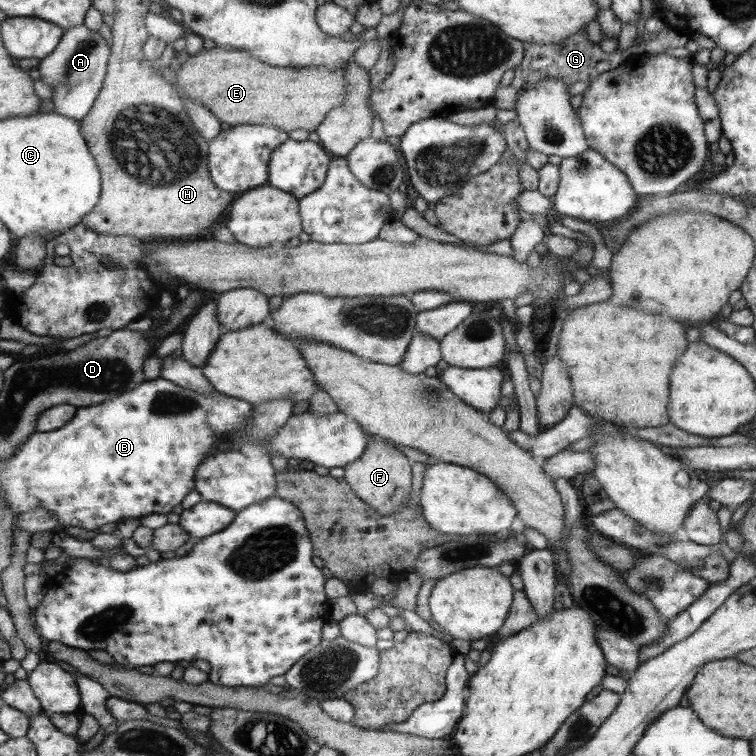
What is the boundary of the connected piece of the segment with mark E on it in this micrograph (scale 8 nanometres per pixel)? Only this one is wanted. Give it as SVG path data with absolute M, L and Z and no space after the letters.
M214 47L212 50L205 49L196 56L188 58L182 63L182 68L176 74L176 88L180 96L194 96L208 104L216 116L220 116L222 122L228 122L232 126L238 124L264 124L264 126L276 126L280 130L290 132L304 128L310 132L315 131L325 116L347 99L345 85L345 72L347 64L340 68L330 67L306 67L306 68L272 68L266 62L260 62L258 58L252 58L248 52L222 47Z

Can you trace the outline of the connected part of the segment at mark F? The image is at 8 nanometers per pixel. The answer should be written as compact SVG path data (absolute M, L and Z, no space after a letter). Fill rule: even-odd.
M369 438L369 446L365 454L354 463L347 464L342 468L344 472L343 480L355 490L356 496L360 497L371 509L375 509L380 516L392 516L402 509L402 504L406 496L412 490L412 472L410 472L410 460L399 449L393 445L388 445L384 441L373 441ZM402 492L402 498L398 494Z

